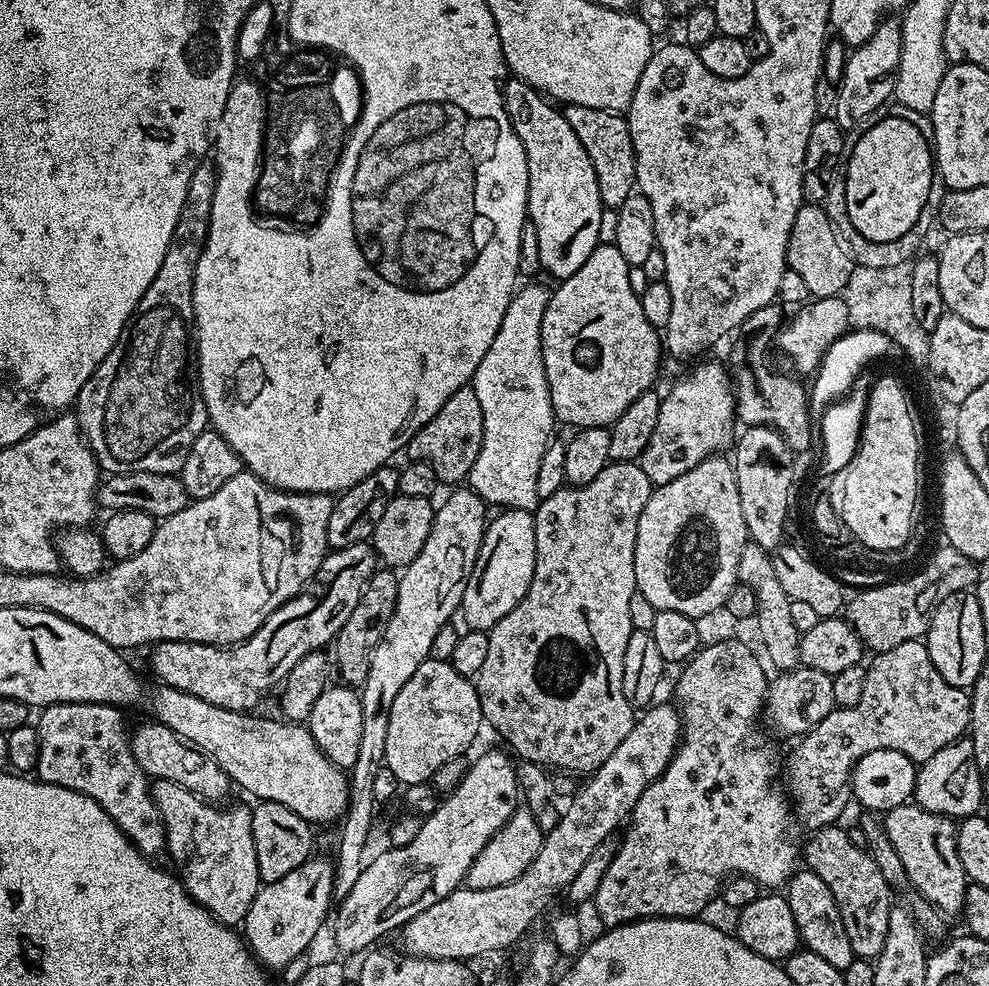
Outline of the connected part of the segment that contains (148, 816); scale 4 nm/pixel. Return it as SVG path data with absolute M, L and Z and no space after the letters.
M49 704L41 712L44 713L40 716L40 724L38 723L40 753L38 754L38 766L36 767L35 775L43 780L45 784L66 786L70 790L74 790L86 798L94 798L94 802L98 802L98 806L102 806L102 810L106 810L106 814L110 814L110 818L118 825L120 831L126 834L128 841L130 841L143 856L156 858L159 852L163 853L166 848L164 842L164 823L160 817L158 806L152 801L152 789L150 787L149 777L145 776L132 753L130 724L128 728L127 722L124 721L125 713L121 711L121 709L116 708L113 704Z

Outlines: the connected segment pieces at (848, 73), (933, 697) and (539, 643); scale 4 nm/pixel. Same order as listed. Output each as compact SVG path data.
M886 18L868 41L851 49L852 57L844 68L844 77L838 80L838 106L834 119L839 128L851 130L855 124L863 125L869 118L877 115L875 112L887 100L893 99L899 59L902 55L902 38L901 21Z
M911 640L910 642L902 642L902 646L894 646L894 650L886 650L879 653L875 657L873 664L867 665L868 673L866 674L866 686L862 686L862 698L858 698L858 702L849 708L836 708L828 717L822 718L817 725L814 725L807 733L799 737L796 749L789 756L786 756L786 763L782 768L782 780L786 785L787 795L790 797L791 803L794 805L795 815L804 824L809 824L812 830L817 828L831 828L837 823L836 820L848 808L848 800L853 799L852 795L852 771L856 769L856 764L866 754L870 754L874 750L898 750L902 754L906 754L906 758L910 758L913 764L919 766L925 764L930 758L934 758L934 754L938 754L938 750L942 750L946 746L950 746L958 739L961 739L967 733L968 723L970 722L970 714L972 713L972 698L965 689L958 686L950 686L950 682L946 682L946 678L942 678L942 674L938 674L938 670L934 666L934 662L930 662L930 654L928 653L927 643L920 640Z
M609 462L594 478L594 482L579 486L561 486L554 494L543 497L535 510L536 518L536 561L534 562L534 578L518 606L488 629L489 645L481 670L474 677L476 693L480 699L480 715L485 721L492 723L492 728L517 752L521 760L528 760L541 766L553 764L556 768L564 768L565 773L584 772L591 774L599 768L614 750L618 750L622 738L630 734L634 723L634 709L626 702L622 694L622 662L626 658L626 642L630 642L633 632L630 622L630 598L636 590L634 574L634 546L638 534L638 518L652 496L653 484L636 462Z

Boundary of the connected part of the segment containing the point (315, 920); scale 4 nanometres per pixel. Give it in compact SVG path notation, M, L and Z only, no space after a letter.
M308 859L302 866L298 866L298 870L290 870L290 874L278 882L264 884L248 908L242 935L251 948L253 957L265 969L284 968L287 964L294 963L311 946L324 919L327 916L329 919L334 904L336 865L331 859L316 859Z

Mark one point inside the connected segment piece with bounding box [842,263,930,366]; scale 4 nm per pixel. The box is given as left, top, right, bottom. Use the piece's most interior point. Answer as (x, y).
(878, 299)

